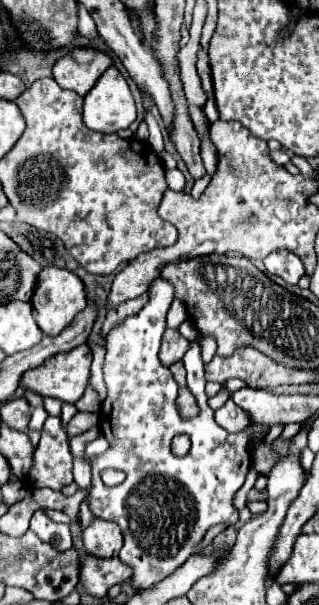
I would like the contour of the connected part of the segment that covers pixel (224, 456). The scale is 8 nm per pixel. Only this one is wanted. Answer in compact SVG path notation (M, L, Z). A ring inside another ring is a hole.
M157 277L153 279L153 283L149 285L149 301L145 303L145 307L125 319L123 323L119 323L111 335L107 335L105 339L105 347L107 347L107 357L105 357L105 383L107 383L107 399L101 403L101 411L99 411L99 425L101 425L101 433L103 437L109 441L109 449L105 453L93 455L93 457L85 457L91 465L91 509L95 513L95 517L101 519L109 519L109 521L117 521L117 525L123 531L125 537L125 545L121 549L121 561L133 567L133 585L137 589L145 589L145 587L153 587L153 583L165 579L165 575L171 575L177 567L181 567L181 563L185 563L191 555L193 549L203 541L205 533L217 525L217 523L227 523L233 525L237 523L237 509L231 505L233 495L239 491L239 487L245 483L245 475L251 467L251 451L249 451L249 435L257 433L257 435L265 435L261 431L261 427L249 427L243 429L241 433L225 433L213 419L213 409L207 405L207 395L205 395L205 377L203 377L203 361L201 361L201 348L196 340L191 342L191 348L185 355L185 369L187 369L187 379L189 379L189 387L193 391L193 397L199 405L199 415L191 417L191 419L183 419L179 415L177 409L177 393L179 393L179 385L173 379L173 373L169 371L169 367L163 367L157 353L159 353L159 345L161 345L161 337L165 333L165 315L169 311L169 305L173 301L173 285L163 279ZM175 433L187 433L191 439L191 449L185 457L175 457L171 453L171 441L175 437ZM103 469L121 469L127 473L127 479L117 485L117 487L107 487L103 485L99 473Z

